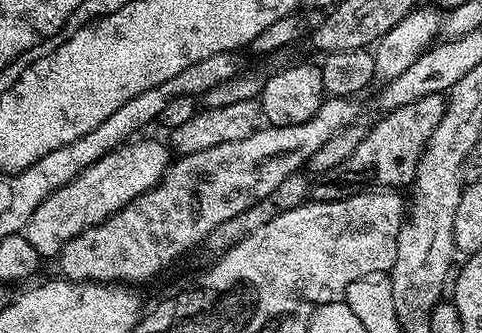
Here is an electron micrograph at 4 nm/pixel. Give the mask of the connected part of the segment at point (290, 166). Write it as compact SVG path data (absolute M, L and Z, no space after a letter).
M327 97L322 100L320 109L308 121L300 125L284 125L271 127L264 125L252 137L244 137L240 141L228 141L225 145L216 145L212 149L203 149L200 153L179 155L170 164L158 186L148 193L136 197L124 209L120 209L103 223L84 229L72 241L62 246L62 252L56 256L61 274L76 283L117 283L119 285L138 285L144 279L158 275L173 259L181 257L185 251L201 244L220 225L220 221L228 221L228 217L236 217L236 213L244 213L248 205L256 205L260 197L268 197L284 177L295 174L310 162L312 153L332 137L340 128L349 123L359 122L358 107L353 98L335 99Z

